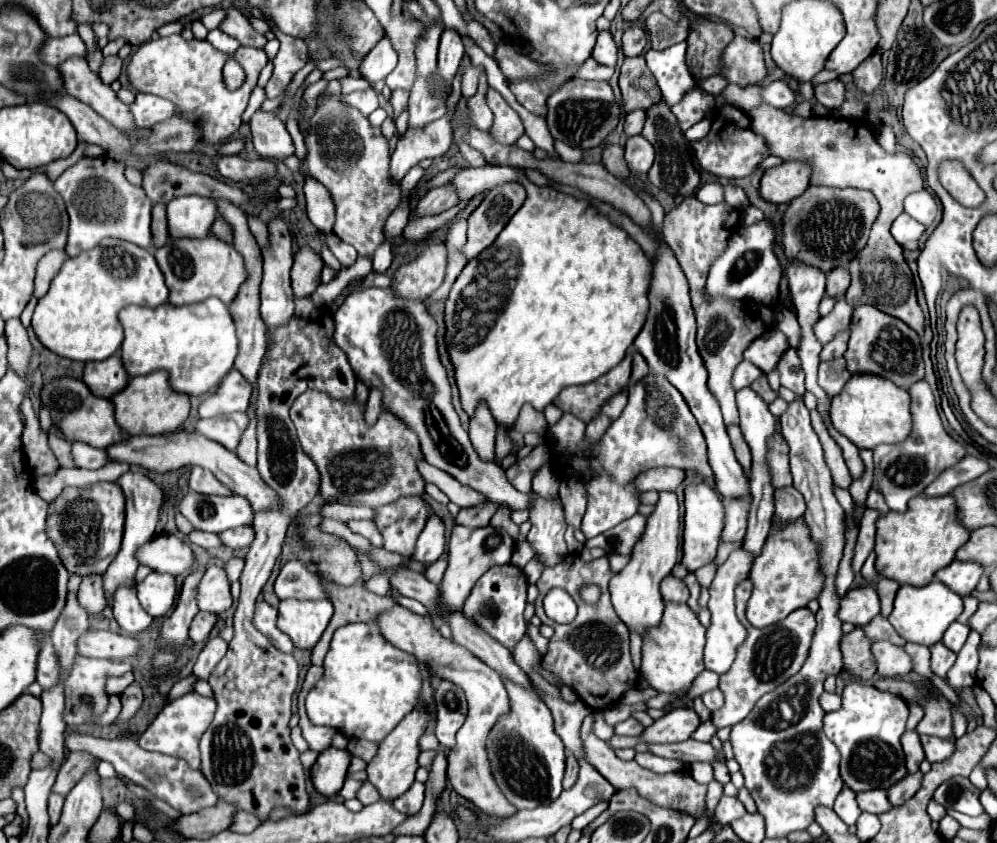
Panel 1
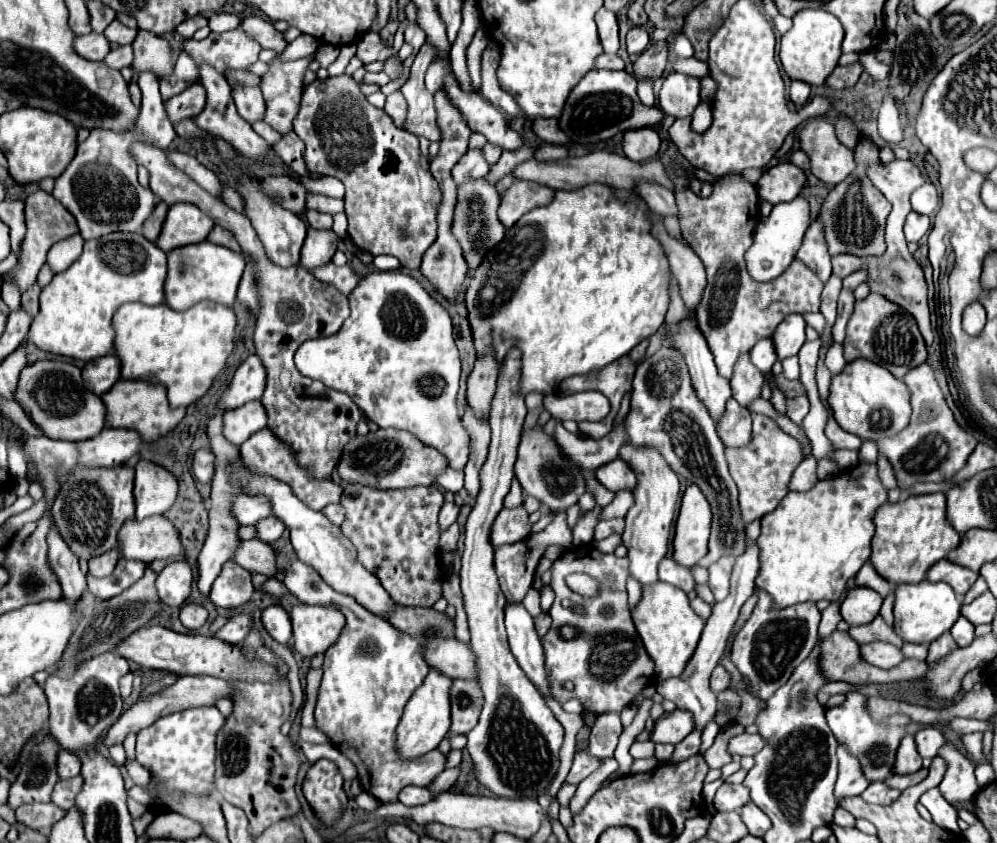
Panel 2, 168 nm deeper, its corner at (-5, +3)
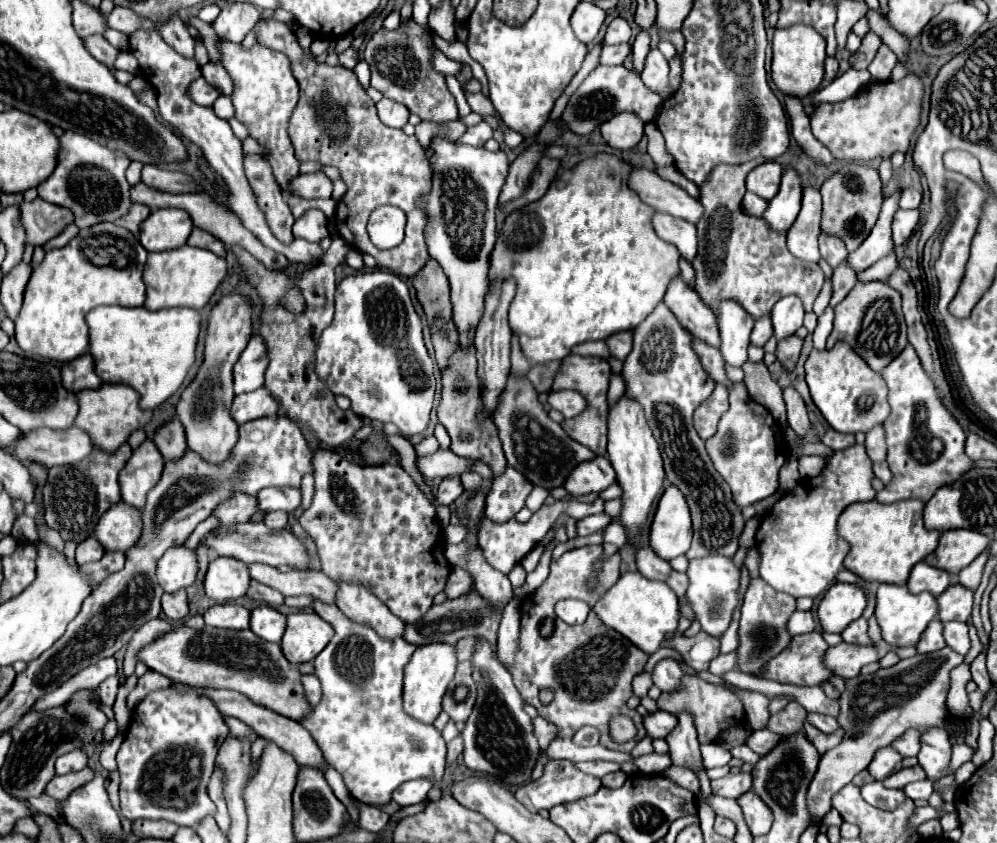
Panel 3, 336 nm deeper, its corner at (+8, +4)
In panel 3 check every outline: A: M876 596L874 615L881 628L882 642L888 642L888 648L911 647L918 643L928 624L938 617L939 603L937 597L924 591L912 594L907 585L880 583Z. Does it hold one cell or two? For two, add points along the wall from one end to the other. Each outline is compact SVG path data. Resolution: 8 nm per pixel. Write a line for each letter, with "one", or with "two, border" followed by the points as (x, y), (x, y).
A: one

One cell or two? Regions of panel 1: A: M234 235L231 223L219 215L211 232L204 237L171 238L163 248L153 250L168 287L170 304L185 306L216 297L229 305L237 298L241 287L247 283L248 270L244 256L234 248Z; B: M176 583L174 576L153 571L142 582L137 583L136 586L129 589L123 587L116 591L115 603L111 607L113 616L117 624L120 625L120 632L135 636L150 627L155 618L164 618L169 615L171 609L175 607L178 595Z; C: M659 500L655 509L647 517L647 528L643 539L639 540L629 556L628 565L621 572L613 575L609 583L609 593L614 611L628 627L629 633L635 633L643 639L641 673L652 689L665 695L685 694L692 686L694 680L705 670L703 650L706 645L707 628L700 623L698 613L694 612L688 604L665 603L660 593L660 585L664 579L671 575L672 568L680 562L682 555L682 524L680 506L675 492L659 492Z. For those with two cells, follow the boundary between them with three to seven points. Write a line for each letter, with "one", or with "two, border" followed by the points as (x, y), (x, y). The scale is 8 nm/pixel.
A: two, border (211, 232), (221, 239), (232, 243)
B: two, border (136, 586), (136, 596), (139, 604), (154, 618)
C: two, border (665, 603), (659, 625), (649, 630), (642, 638)

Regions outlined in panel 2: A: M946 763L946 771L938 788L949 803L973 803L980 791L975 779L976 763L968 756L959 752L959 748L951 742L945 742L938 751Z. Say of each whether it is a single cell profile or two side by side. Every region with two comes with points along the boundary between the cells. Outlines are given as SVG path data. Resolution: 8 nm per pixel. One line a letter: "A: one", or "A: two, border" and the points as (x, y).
A: one

